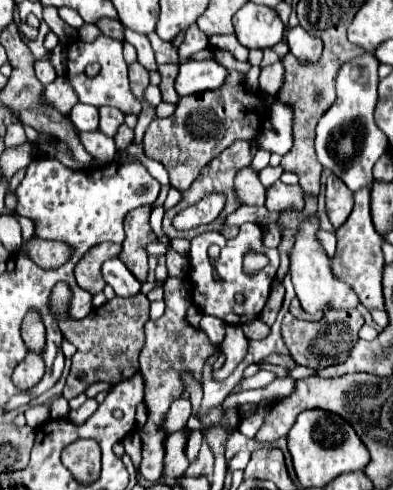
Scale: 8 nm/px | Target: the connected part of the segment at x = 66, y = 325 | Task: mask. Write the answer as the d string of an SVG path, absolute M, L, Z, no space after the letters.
M64 281L56 283L50 295L50 313L56 317L62 335L76 347L70 375L66 377L66 387L62 393L68 401L84 393L92 383L98 381L120 383L138 371L138 355L140 349L144 347L144 323L148 321L146 315L150 309L148 297L144 293L136 293L126 299L114 297L106 301L102 307L98 307L98 311L88 313L88 317L72 319L70 299L72 299L72 289Z

